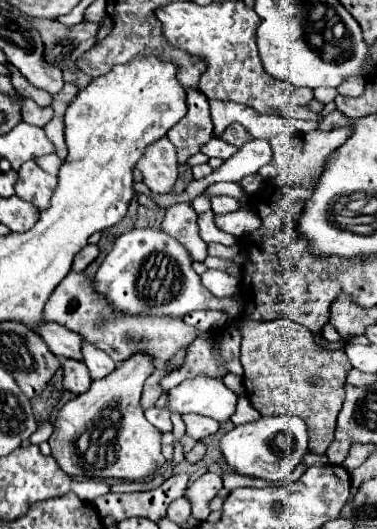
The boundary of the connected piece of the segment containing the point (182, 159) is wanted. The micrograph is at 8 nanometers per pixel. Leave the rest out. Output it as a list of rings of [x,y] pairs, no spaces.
[[[187,90],[187,114],[167,136],[179,146],[179,164],[185,164],[213,136],[209,102],[197,90]]]

